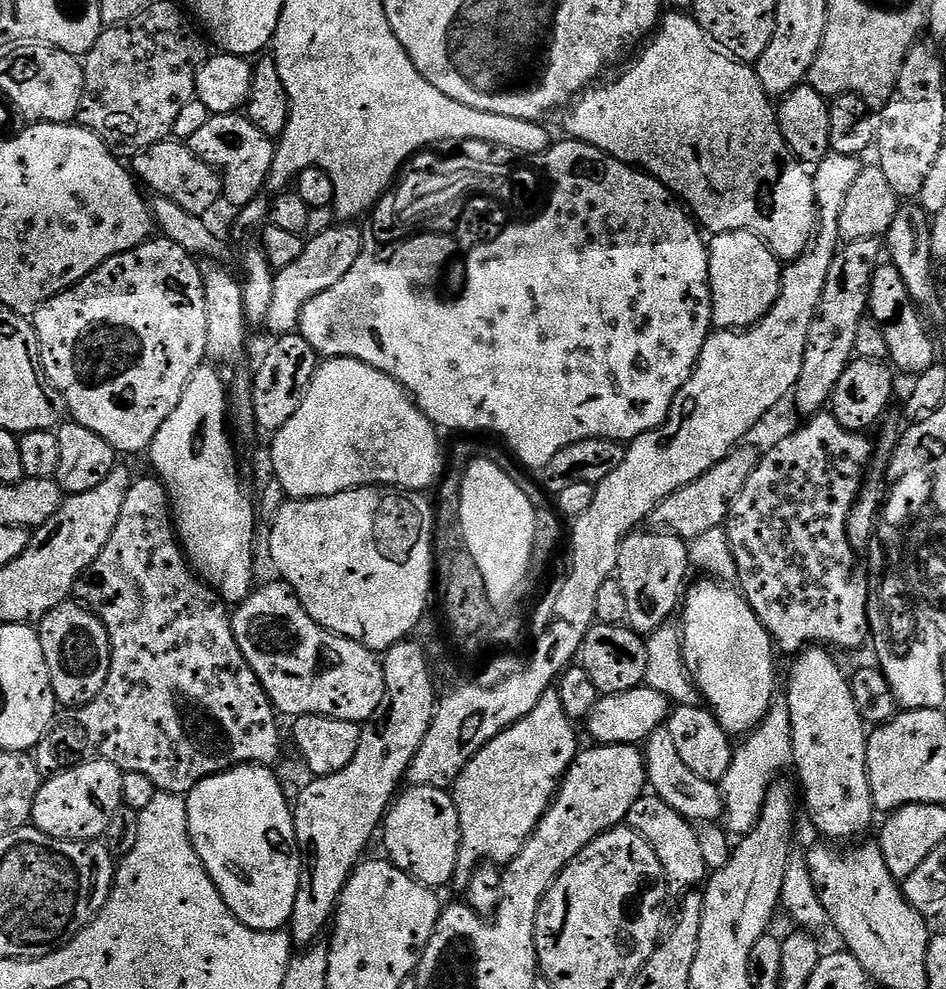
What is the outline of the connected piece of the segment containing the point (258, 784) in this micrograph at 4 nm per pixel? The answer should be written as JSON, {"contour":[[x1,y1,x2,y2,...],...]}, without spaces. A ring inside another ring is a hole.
{"contour":[[242,764,206,777,186,796,188,833,202,866,206,866,226,906,255,932,278,932,291,921,300,885,300,847,294,830,293,805,284,796,279,775,272,771,262,764]]}

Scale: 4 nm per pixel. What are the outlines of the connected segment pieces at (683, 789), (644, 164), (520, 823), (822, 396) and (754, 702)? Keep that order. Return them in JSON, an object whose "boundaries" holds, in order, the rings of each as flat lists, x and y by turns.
{"boundaries":[[[667,726,654,730,654,734,642,748,644,759,648,761,648,782,651,791,660,796,668,806,674,806,678,814,693,822,716,822,724,815,724,797,717,785,698,778,694,770,682,762,678,749]],[[669,11,661,19,654,35,648,42,652,44,645,43,639,49,639,52,641,51,640,57,617,80,612,80,609,84,597,83,580,93,575,103,567,109,567,112,569,112,568,117,564,120,564,128,568,132,565,133,571,139,581,140,584,144,602,150,607,156,613,156,614,159,621,160,624,164,631,164,647,172,656,180,661,180,672,191,673,196,687,205,701,229,707,230,709,228,709,233,712,234,717,232,753,232,768,245,768,249,773,252,777,260,781,262,794,261,811,245,818,227,816,191,812,181,813,173,801,164,794,153,786,146,786,142,780,133,780,123,776,120,777,109,766,94,766,90,762,90,762,82,758,82,755,67,751,63,738,60,721,50,708,37,706,30,702,30,702,26,697,22,695,15,689,14,687,11,685,11,686,13,671,12]],[[550,690,542,694,538,706,526,714,518,722,514,722,506,730,502,730,486,746,470,758,470,762,460,771,454,787,451,789,452,800,456,803,460,819,460,849,458,850,458,866,456,867,455,887,467,889,472,872,485,862,497,866,506,866,526,846,538,822,548,813,556,791,560,789,560,781,568,772,568,767,576,760,578,745,576,745,577,725,562,710,562,698]],[[862,238,847,241,837,251,826,278,826,290,822,290,816,321,810,326,810,338,806,338,806,358,802,362,802,374,794,389,796,408,801,417,811,418,829,407,832,391,838,378,856,356,854,341,858,339,858,326,866,319,868,300,872,297,872,279,876,274,880,257,881,241]],[[716,578,700,579,704,580,689,587,682,600,684,666,695,687,704,691,707,707,716,713,720,725,740,738,768,716,776,698,774,637,735,587,727,588]]]}

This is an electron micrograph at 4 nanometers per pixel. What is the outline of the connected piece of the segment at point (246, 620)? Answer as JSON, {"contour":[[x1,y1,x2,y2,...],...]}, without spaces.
{"contour":[[275,583,249,592,231,613,234,638,246,662,264,687,272,707,277,713,284,715,285,712,288,718,329,716,363,725,365,720,376,713,384,697,384,666,381,657,358,642,326,631,321,624,314,622,314,618,310,618,310,614,306,614,302,602,287,583]]}

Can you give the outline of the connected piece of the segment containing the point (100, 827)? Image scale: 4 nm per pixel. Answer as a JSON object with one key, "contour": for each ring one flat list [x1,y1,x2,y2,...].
{"contour":[[89,758,71,768,49,775,34,798,31,827,63,840,96,842,103,837,110,817,124,803,122,778,124,773,108,760]]}

